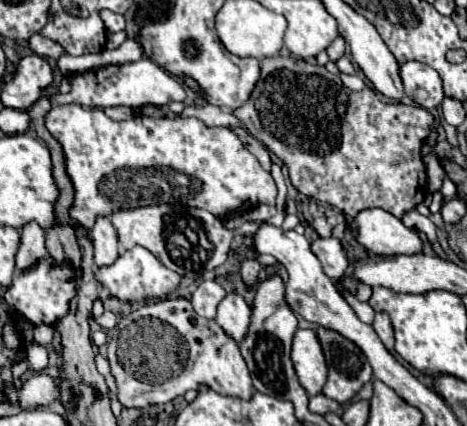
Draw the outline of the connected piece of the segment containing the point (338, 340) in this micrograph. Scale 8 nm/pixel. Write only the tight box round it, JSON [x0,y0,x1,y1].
[316,327,372,405]

